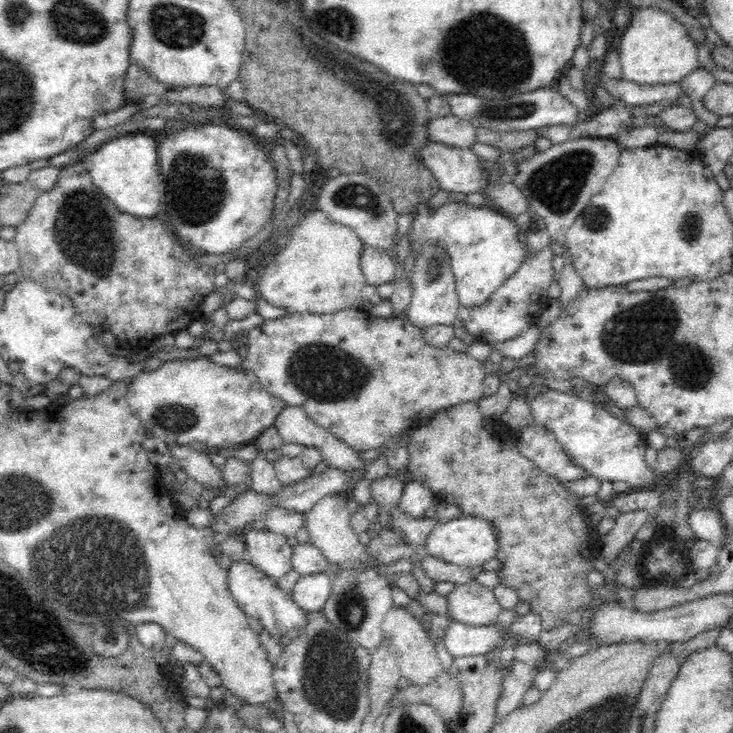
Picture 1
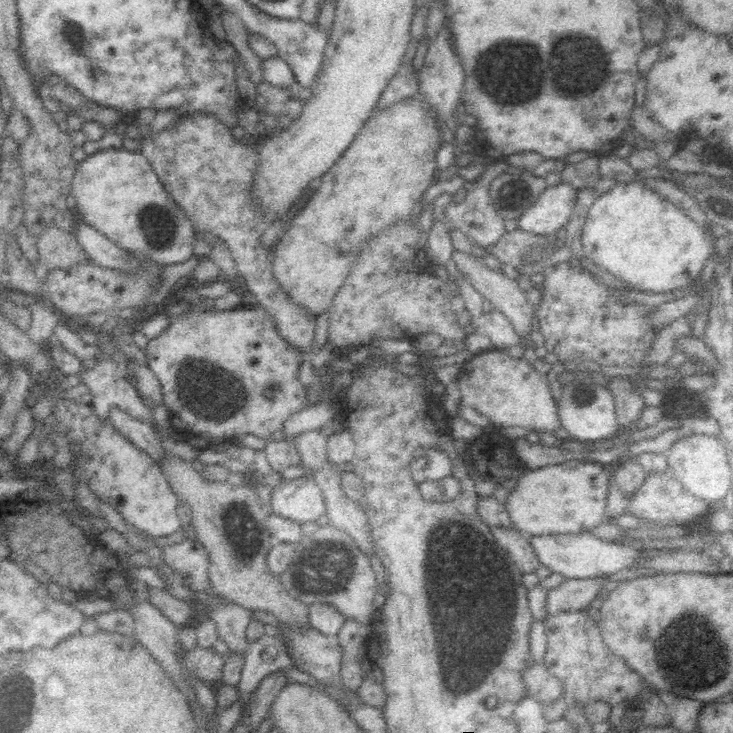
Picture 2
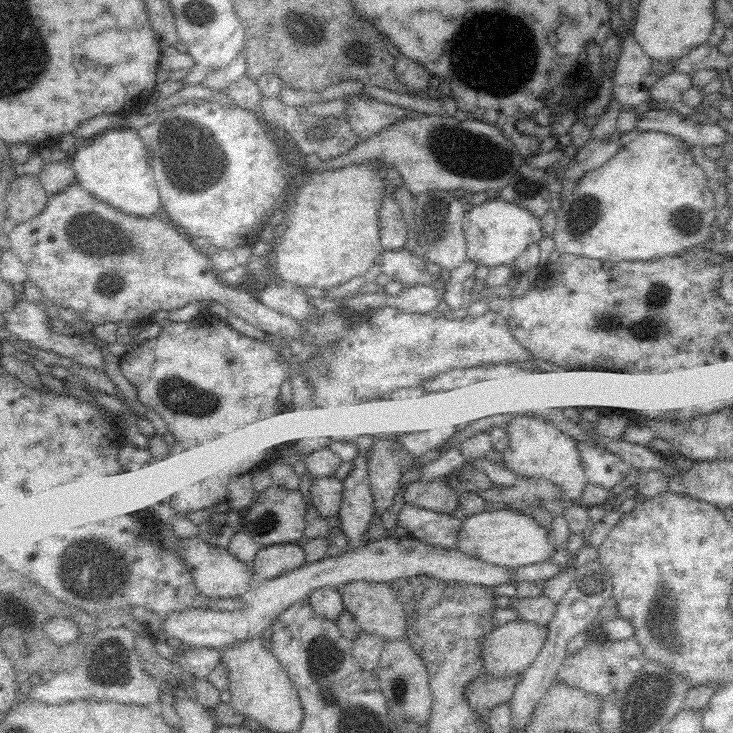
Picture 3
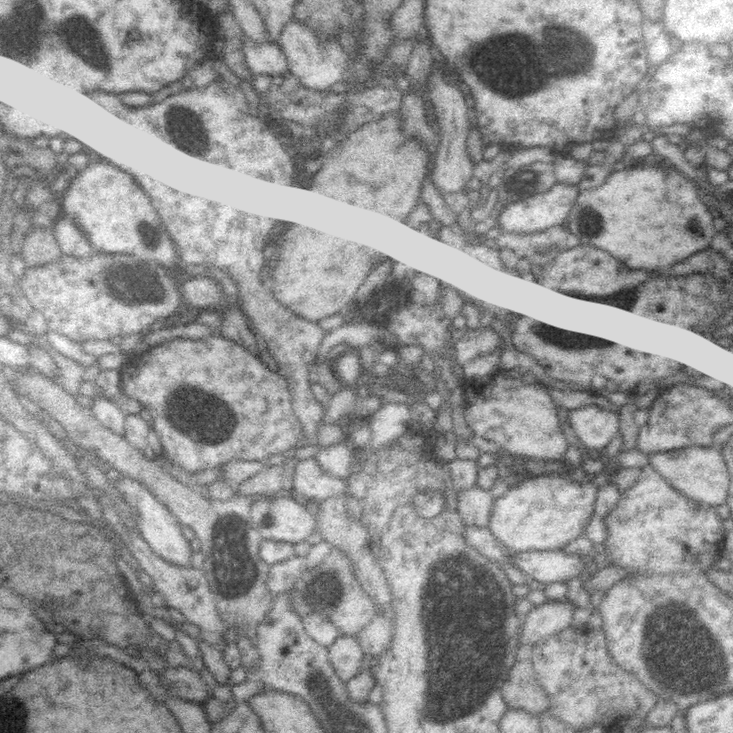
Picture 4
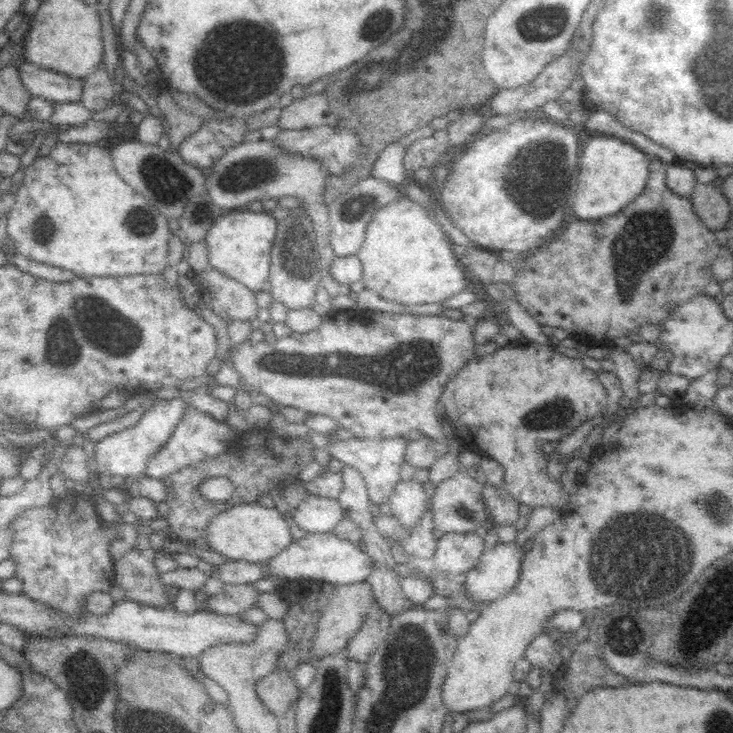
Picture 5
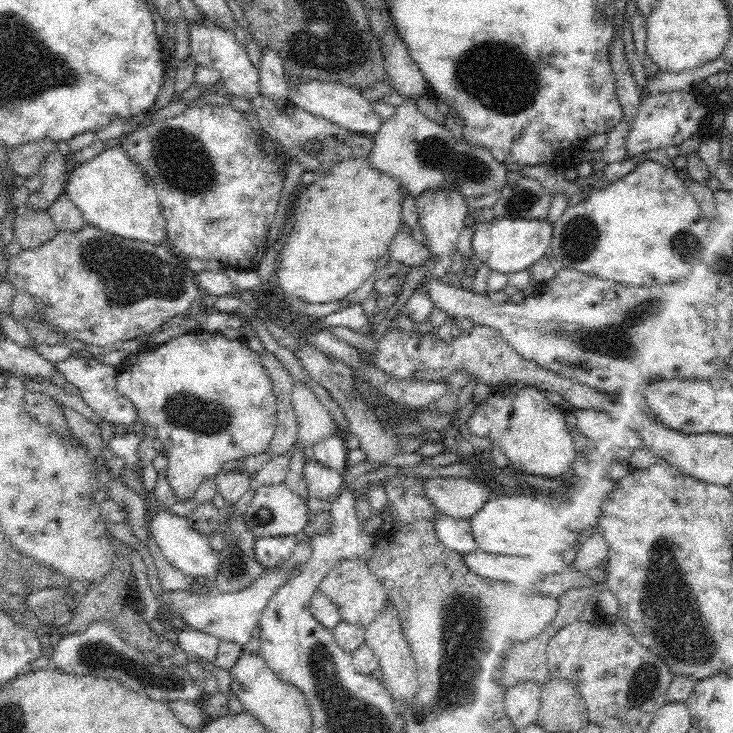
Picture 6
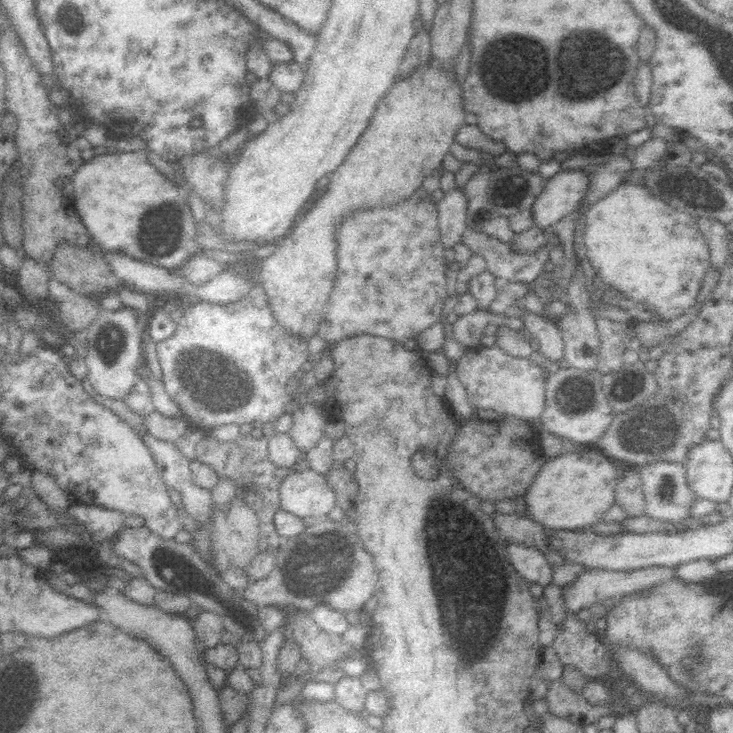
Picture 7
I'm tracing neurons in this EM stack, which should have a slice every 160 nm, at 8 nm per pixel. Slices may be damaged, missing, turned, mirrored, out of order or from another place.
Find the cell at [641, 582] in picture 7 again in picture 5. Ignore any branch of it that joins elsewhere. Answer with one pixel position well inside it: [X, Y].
[235, 669]

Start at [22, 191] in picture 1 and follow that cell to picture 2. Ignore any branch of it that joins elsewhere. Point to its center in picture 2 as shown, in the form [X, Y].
[57, 249]

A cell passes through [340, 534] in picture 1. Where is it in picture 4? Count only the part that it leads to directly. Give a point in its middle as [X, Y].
[310, 480]

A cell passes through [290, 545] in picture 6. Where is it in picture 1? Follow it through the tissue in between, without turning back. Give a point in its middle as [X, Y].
[269, 551]

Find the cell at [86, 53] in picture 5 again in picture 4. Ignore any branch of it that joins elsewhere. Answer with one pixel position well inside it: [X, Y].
[705, 5]

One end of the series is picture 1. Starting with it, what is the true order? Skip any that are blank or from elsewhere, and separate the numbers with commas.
1, 5, 3, 6, 4, 2, 7

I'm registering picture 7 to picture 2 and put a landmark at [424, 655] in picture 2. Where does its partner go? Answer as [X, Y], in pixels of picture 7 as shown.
[424, 655]

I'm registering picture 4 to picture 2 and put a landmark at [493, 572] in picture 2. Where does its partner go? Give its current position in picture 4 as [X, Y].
[488, 584]

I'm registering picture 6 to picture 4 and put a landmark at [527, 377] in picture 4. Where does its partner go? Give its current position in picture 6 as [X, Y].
[527, 374]

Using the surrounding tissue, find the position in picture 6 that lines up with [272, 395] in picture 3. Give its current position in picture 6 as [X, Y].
[271, 414]

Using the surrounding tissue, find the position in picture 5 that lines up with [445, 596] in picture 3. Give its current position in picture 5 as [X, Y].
[289, 589]

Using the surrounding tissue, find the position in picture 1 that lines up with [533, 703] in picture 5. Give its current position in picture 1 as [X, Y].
[199, 703]

